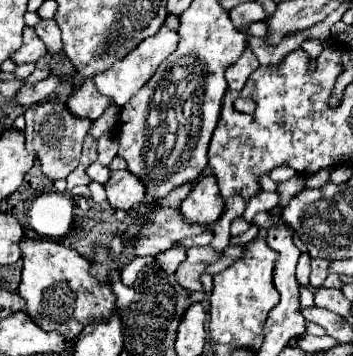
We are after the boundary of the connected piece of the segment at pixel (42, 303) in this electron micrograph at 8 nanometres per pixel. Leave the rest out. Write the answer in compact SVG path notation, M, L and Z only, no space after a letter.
M20 239L22 251L22 283L18 287L20 297L26 301L26 313L48 331L58 331L70 339L78 337L80 331L94 321L104 321L116 309L116 295L110 285L100 285L90 277L90 261L80 257L74 249L64 247L56 241L46 239Z

